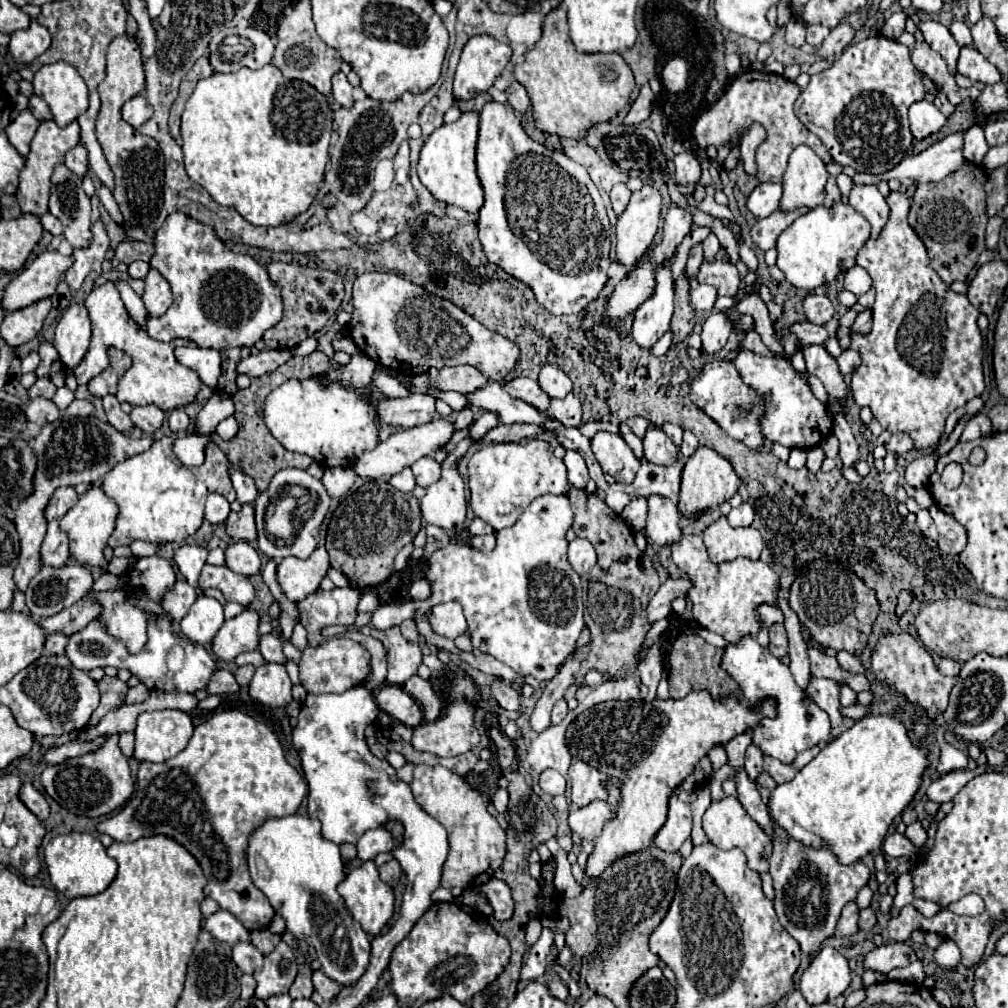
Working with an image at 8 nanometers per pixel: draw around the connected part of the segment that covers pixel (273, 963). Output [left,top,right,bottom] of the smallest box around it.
[254,941,298,999]

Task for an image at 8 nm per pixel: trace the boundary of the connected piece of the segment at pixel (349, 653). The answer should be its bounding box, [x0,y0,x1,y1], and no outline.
[300,637,370,693]

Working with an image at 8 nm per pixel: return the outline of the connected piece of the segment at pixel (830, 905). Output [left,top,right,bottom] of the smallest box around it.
[770,821,870,959]

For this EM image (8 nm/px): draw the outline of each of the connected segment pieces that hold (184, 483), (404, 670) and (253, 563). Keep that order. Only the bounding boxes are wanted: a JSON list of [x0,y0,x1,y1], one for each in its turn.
[[102,437,236,547],[362,627,422,685],[226,541,260,575]]

